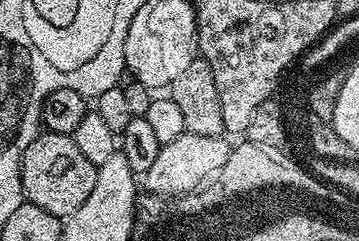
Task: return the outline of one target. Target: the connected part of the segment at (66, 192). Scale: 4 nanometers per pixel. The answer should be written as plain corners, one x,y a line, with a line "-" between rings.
51,131
41,132
32,140
22,154
22,188
26,201
37,204
43,211
60,218
66,218
77,210
89,198
96,183
96,172
98,167
91,164
77,147
75,139
70,134
53,133

